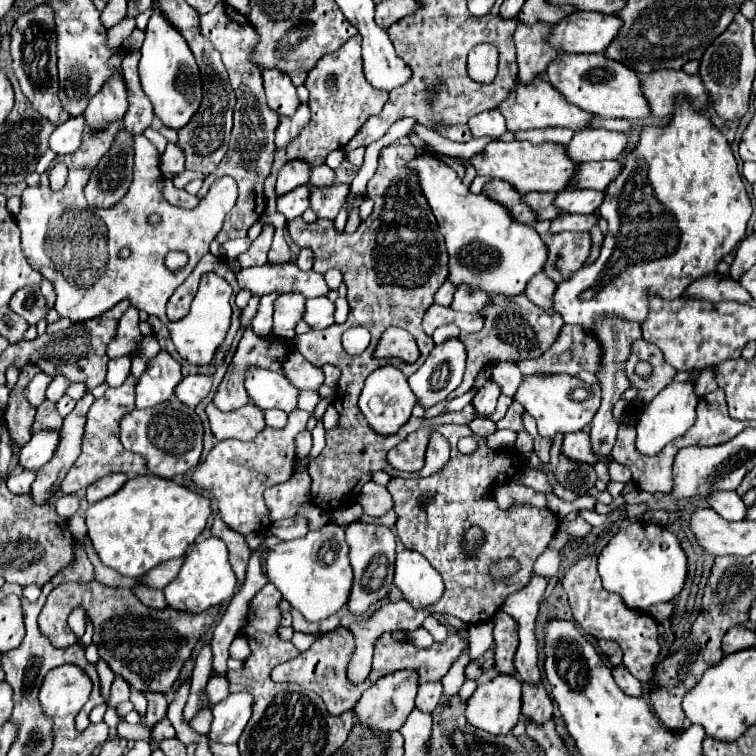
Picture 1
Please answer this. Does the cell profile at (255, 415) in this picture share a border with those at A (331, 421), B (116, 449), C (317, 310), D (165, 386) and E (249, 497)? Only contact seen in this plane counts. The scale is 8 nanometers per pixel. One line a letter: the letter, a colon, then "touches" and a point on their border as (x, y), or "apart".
A: apart
B: apart
C: apart
D: apart
E: touches (241, 439)

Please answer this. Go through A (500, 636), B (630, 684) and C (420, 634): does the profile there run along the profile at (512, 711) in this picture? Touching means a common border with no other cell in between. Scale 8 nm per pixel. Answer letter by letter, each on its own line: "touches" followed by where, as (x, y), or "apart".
A: touches (506, 673)
B: apart
C: apart

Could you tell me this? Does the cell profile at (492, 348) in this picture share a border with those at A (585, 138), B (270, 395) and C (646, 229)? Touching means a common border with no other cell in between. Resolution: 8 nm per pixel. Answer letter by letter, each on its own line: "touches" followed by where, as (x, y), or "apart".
A: apart
B: apart
C: touches (559, 314)

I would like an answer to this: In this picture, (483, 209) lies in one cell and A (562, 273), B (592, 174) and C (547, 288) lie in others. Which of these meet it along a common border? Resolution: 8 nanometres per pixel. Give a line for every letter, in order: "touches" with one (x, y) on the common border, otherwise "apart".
A: touches (547, 252)
B: apart
C: touches (531, 278)

